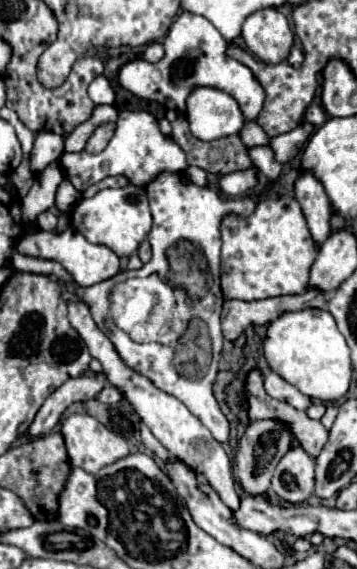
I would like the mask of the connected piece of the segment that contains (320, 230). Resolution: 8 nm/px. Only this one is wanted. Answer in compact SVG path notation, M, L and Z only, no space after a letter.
M307 172L295 182L295 198L303 208L315 244L323 244L331 234L331 204L323 184Z

